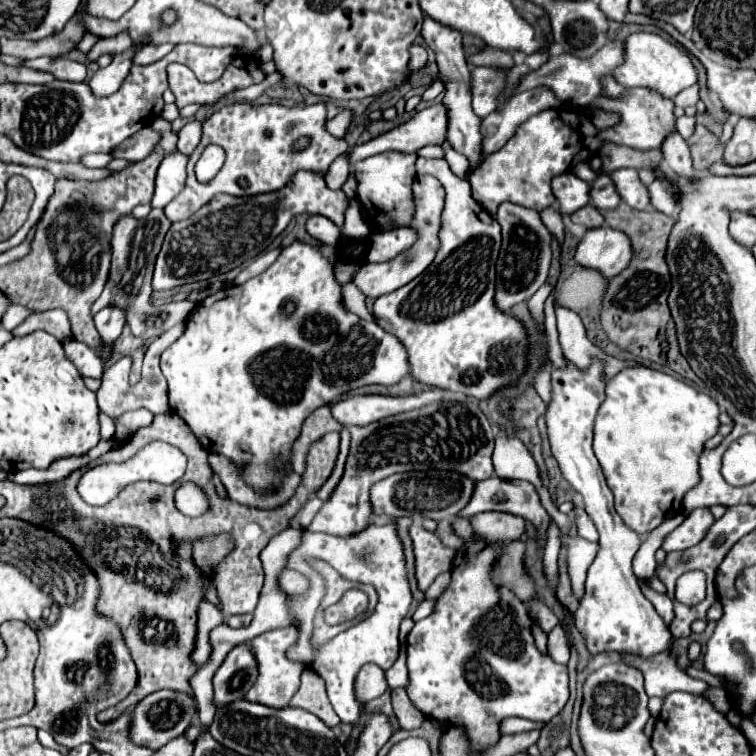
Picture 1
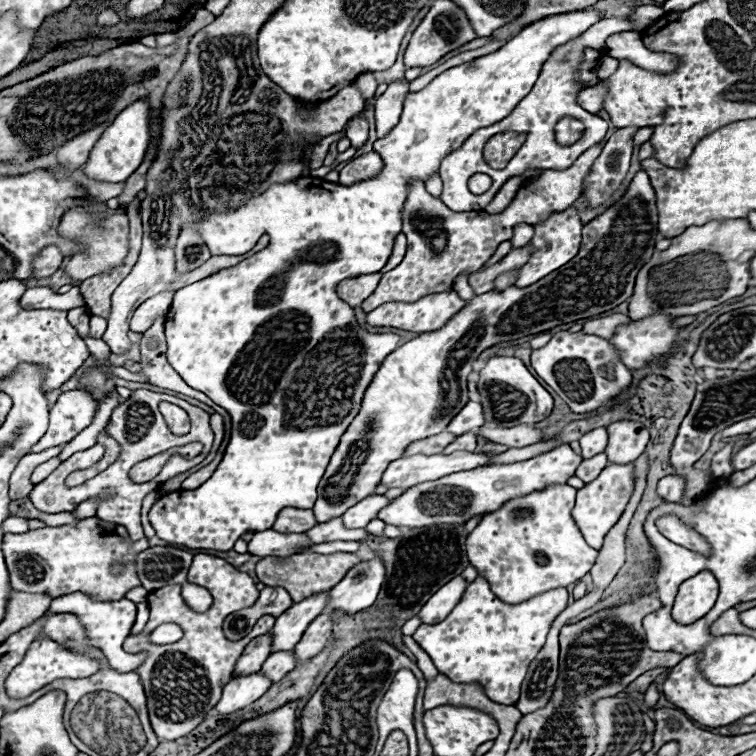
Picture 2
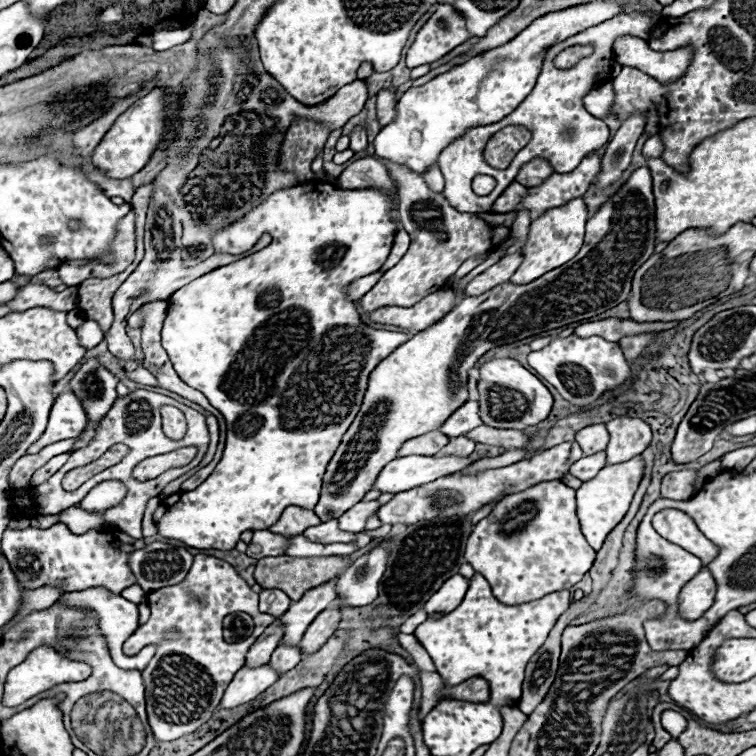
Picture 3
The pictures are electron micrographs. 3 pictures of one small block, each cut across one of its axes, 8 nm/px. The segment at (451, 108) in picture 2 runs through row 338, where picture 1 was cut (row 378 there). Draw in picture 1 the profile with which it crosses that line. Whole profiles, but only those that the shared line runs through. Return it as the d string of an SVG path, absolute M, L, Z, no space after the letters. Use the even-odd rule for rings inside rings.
M296 240L290 246L282 248L276 262L270 268L266 268L262 274L250 278L242 286L222 288L220 292L216 292L216 294L204 298L202 302L198 302L186 318L184 334L172 346L168 346L164 350L164 354L162 354L162 374L168 380L168 396L170 396L172 412L178 414L186 422L186 426L194 432L194 436L200 440L200 444L206 450L216 452L216 454L224 454L224 456L232 458L236 464L244 466L244 478L252 486L256 486L260 490L272 490L280 480L280 474L274 468L290 464L292 442L300 434L300 426L308 418L308 414L312 414L318 406L334 402L340 394L346 394L346 392L356 390L360 386L368 386L368 384L394 386L398 380L408 376L408 362L406 362L406 350L400 344L400 340L392 338L392 334L386 334L374 322L366 322L360 316L346 310L346 306L342 304L342 286L334 278L334 266L320 254L320 250L314 244L306 244L306 242Z

